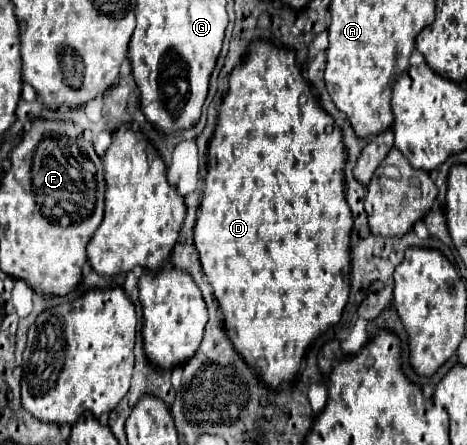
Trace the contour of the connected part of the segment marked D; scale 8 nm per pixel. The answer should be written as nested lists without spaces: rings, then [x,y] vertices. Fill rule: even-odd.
[[[253,41],[243,63],[231,71],[229,91],[225,93],[223,103],[219,107],[217,127],[209,143],[209,165],[207,165],[207,175],[205,175],[201,211],[195,223],[195,247],[199,251],[203,271],[211,287],[215,289],[215,297],[223,311],[225,331],[235,351],[261,375],[261,379],[271,389],[295,379],[307,345],[317,335],[321,335],[323,331],[327,331],[341,319],[343,307],[349,297],[349,269],[351,269],[349,267],[349,235],[351,235],[353,217],[345,201],[345,177],[343,177],[345,165],[347,165],[347,151],[343,145],[343,133],[335,125],[333,117],[325,109],[321,109],[319,101],[315,99],[315,93],[309,81],[303,77],[303,69],[297,63],[295,53],[291,53],[291,49],[275,47],[269,41]]]

